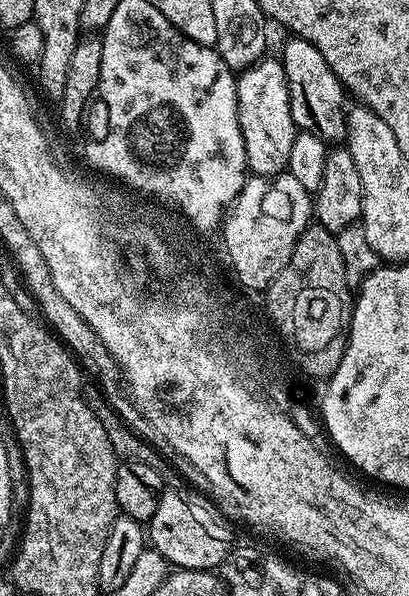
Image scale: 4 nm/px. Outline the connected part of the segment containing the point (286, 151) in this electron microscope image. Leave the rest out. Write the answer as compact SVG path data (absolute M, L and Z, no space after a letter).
M265 58L243 69L236 76L236 101L238 126L246 146L249 173L269 178L281 175L290 162L290 150L294 147L298 131L290 110L288 80L284 76L283 63L279 59Z

